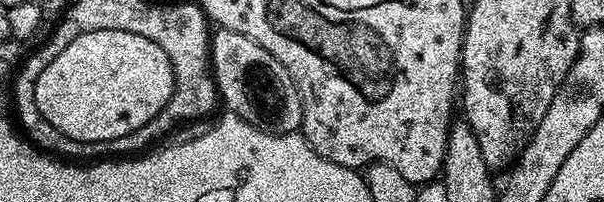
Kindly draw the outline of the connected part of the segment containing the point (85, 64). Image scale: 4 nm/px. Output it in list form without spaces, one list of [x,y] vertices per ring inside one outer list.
[[[88,31],[72,39],[35,85],[40,115],[73,141],[111,141],[132,135],[168,103],[174,93],[172,63],[152,39],[132,31]]]

